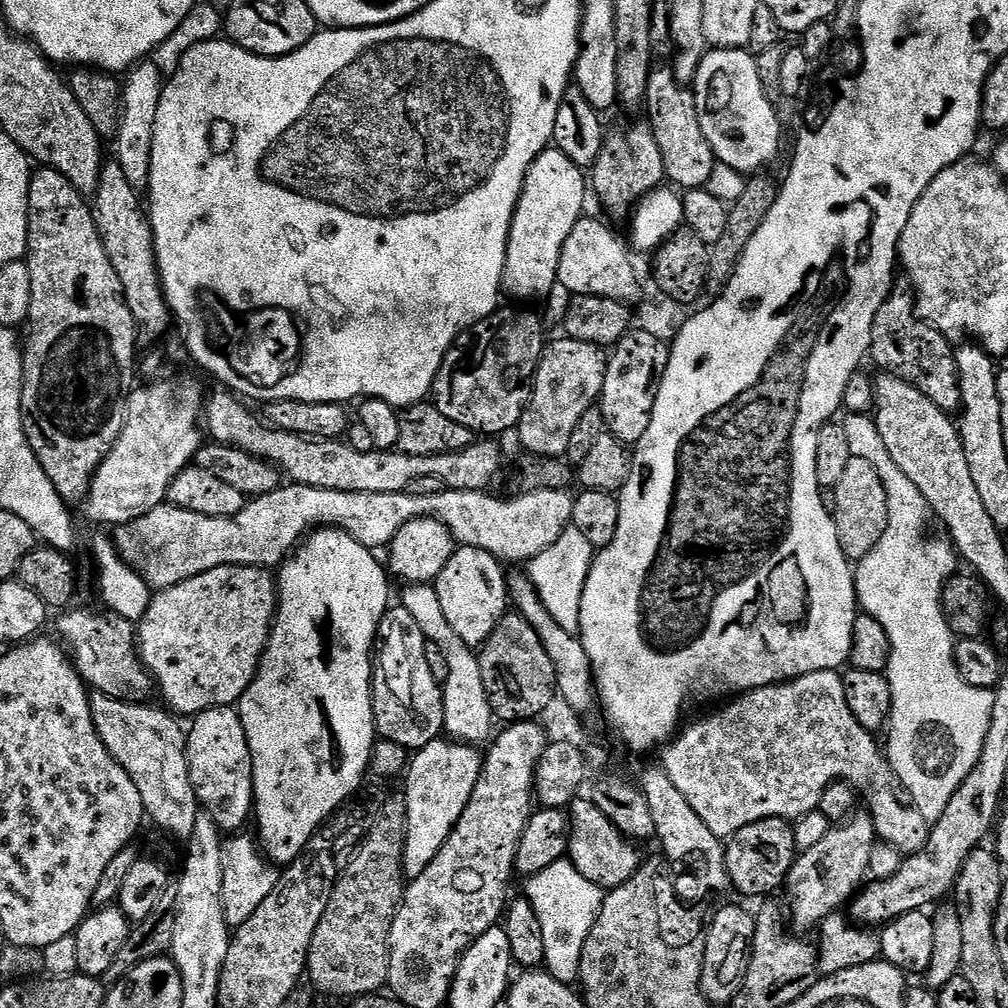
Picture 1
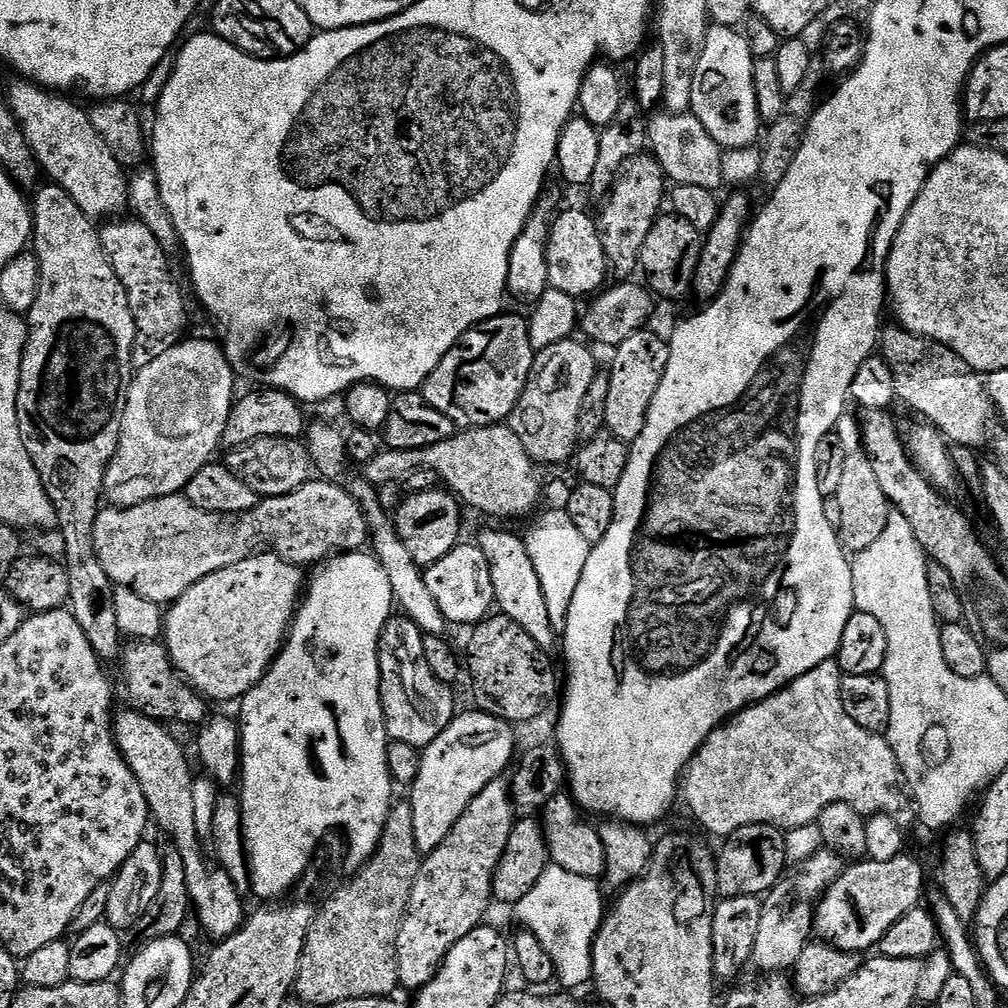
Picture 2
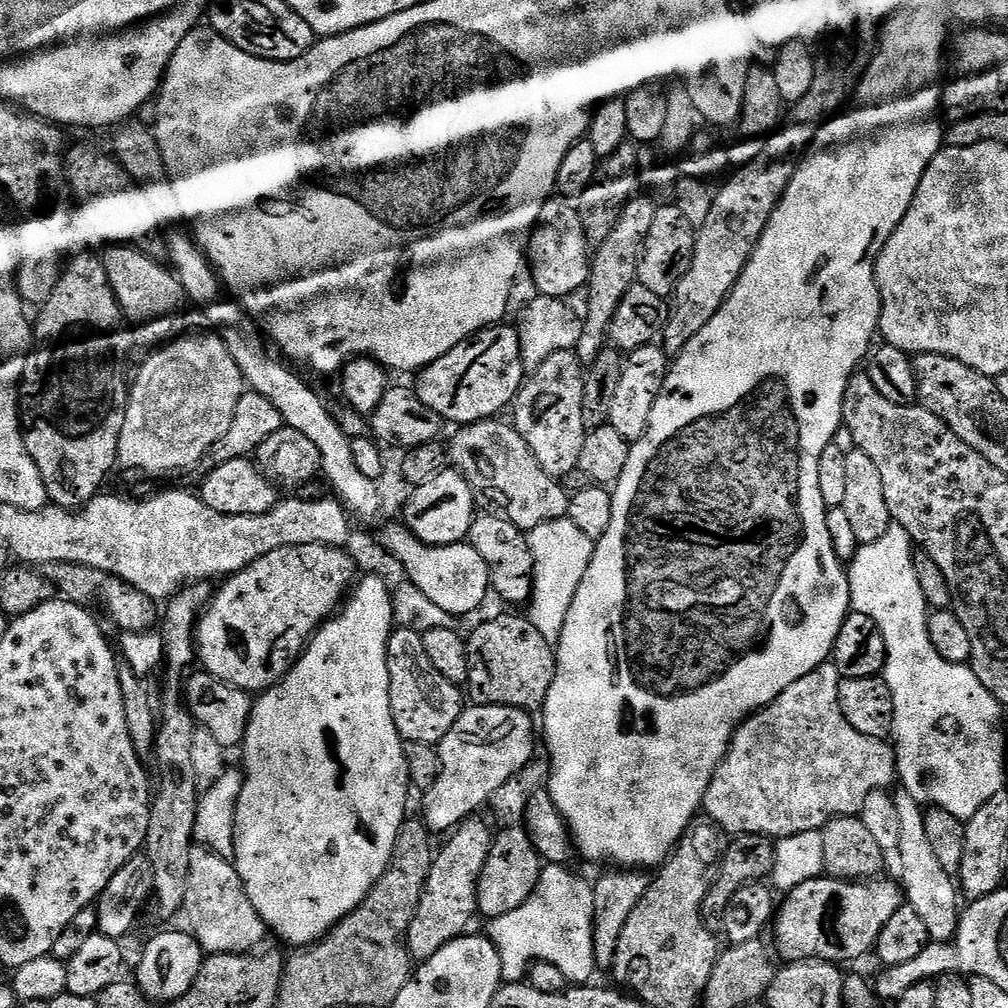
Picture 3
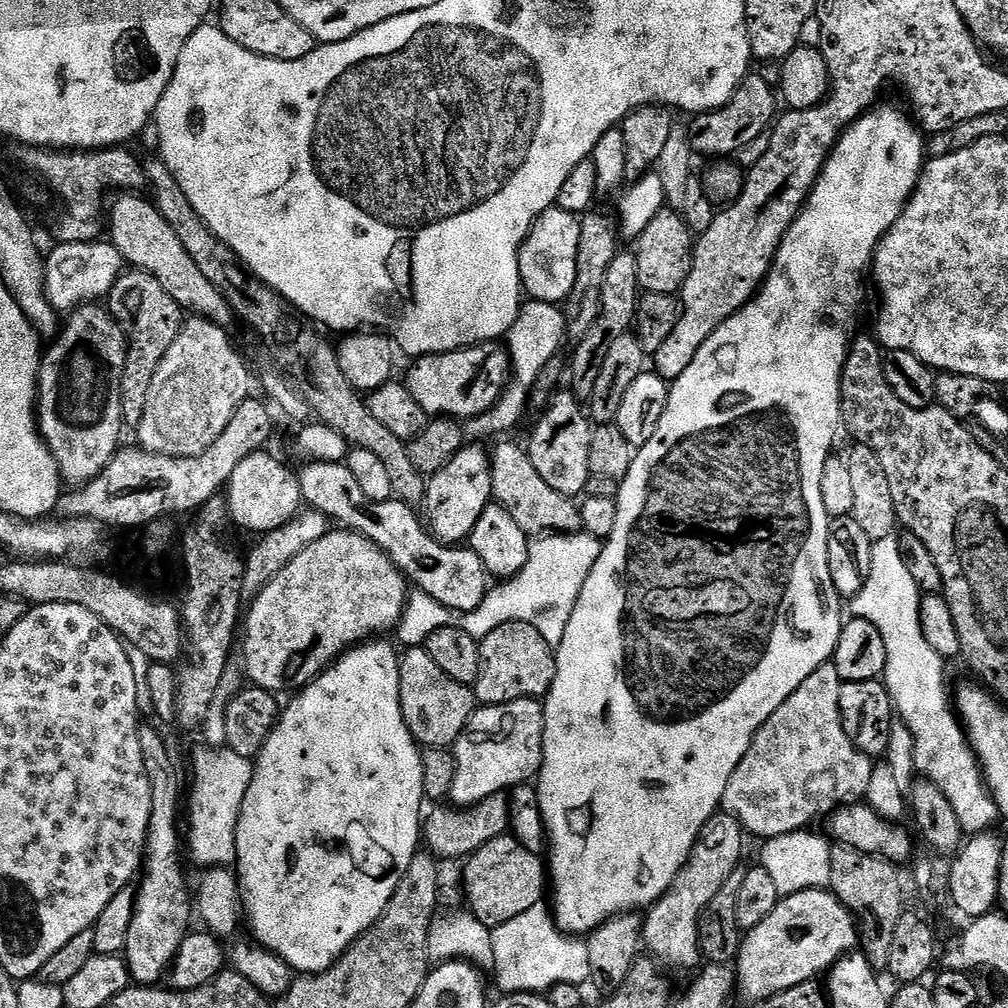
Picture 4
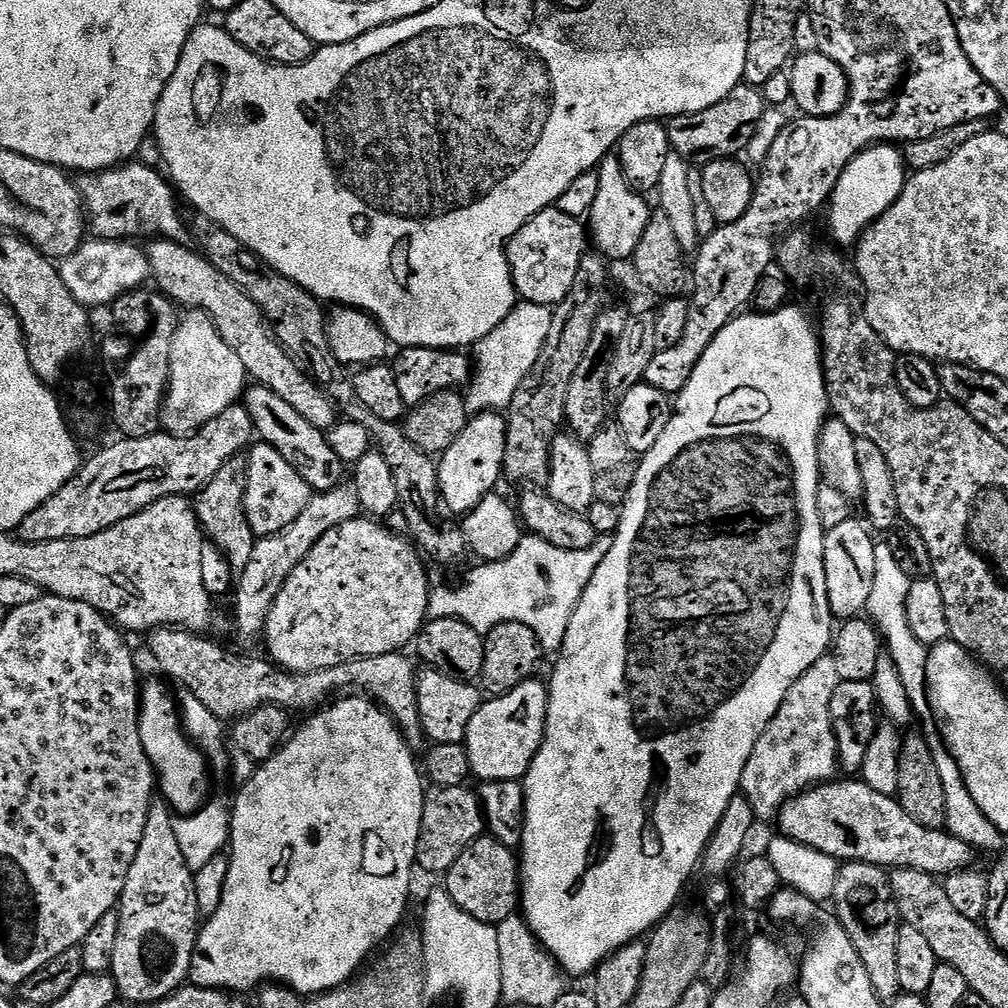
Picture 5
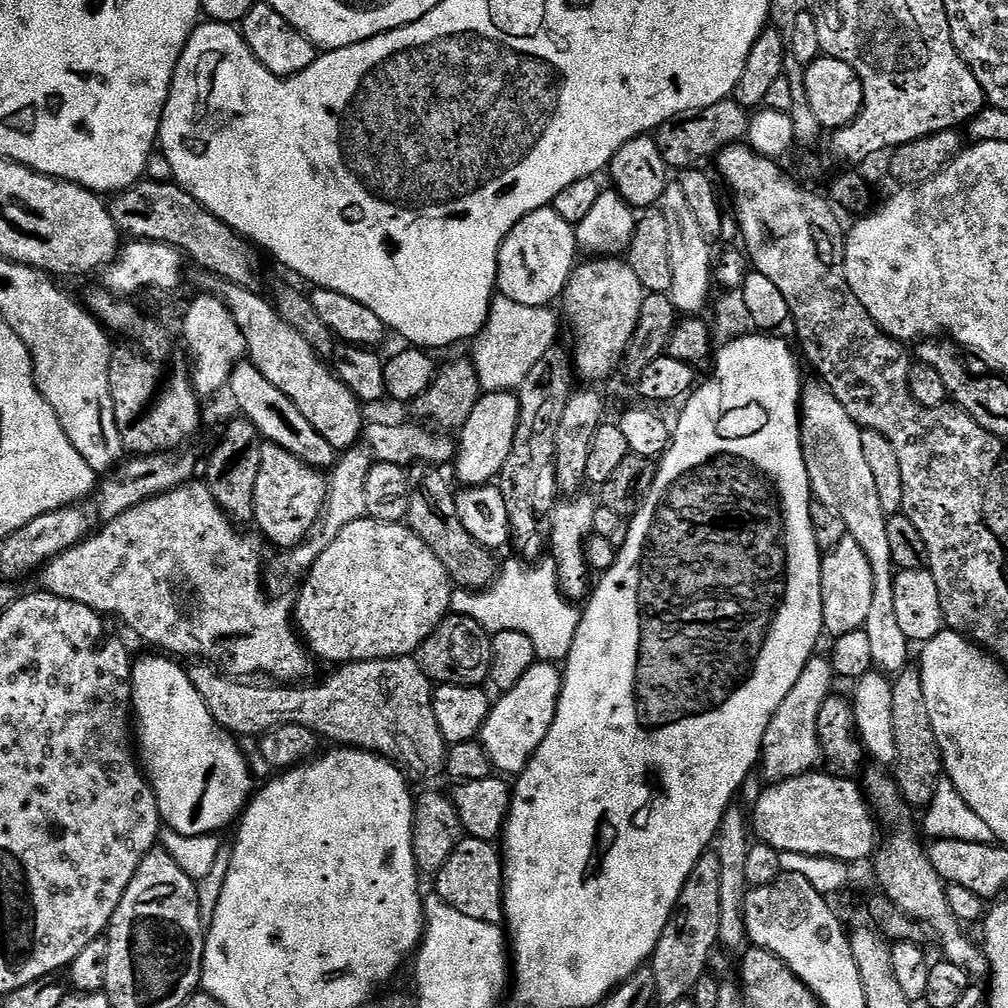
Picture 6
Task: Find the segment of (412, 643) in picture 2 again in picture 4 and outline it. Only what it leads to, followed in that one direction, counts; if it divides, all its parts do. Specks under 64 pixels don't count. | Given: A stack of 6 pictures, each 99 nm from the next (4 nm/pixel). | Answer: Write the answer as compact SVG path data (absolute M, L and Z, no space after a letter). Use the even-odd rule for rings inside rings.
M409 647L399 657L400 705L402 718L417 745L430 748L448 748L464 733L465 726L478 707L476 693L467 684L454 682L430 658L427 647Z

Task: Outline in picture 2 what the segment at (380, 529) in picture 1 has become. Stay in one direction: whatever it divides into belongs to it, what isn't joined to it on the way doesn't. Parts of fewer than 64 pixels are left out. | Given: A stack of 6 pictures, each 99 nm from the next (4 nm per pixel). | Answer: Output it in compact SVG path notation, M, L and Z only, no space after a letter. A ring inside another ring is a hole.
M313 478L290 494L261 499L254 510L237 516L198 510L198 506L194 506L183 494L177 494L144 502L133 508L101 507L94 522L94 546L98 550L98 562L102 562L102 570L106 570L112 583L134 590L134 594L143 600L161 606L172 605L175 600L182 598L182 594L186 594L186 590L190 590L190 586L202 582L202 578L218 570L226 570L226 566L234 566L234 562L242 562L261 552L272 552L288 564L316 566L337 554L359 553L363 549L360 547L363 544L365 547L369 540L368 519L360 503L348 493L347 487L323 478Z

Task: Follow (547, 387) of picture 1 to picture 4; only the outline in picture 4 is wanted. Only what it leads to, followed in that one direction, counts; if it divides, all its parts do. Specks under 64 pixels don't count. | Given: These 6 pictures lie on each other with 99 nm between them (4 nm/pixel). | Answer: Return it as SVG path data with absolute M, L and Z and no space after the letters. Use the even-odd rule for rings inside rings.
M560 390L543 405L540 417L532 428L532 437L526 443L526 451L538 475L558 494L576 498L583 493L590 473L590 423L581 401L571 391Z

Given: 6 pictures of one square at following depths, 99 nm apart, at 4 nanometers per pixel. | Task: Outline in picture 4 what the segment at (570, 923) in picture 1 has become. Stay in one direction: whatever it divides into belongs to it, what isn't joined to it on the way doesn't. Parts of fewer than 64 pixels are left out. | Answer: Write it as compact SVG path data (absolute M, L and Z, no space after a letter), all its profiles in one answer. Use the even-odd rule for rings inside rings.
M543 903L535 904L518 918L492 929L492 968L504 994L547 993L556 984L583 985L588 975L588 945L556 927L553 913Z

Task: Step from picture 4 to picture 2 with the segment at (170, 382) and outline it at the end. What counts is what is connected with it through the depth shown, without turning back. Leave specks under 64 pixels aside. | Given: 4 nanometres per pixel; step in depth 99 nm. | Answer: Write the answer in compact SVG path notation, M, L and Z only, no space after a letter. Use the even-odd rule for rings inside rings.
M184 340L181 344L176 344L173 348L166 349L161 356L154 357L141 372L139 369L133 375L132 384L128 387L126 410L122 414L122 430L120 431L118 450L106 470L106 478L104 479L104 500L114 508L133 508L163 496L174 496L183 493L185 486L190 482L190 478L194 478L194 474L198 474L198 470L202 470L209 464L213 457L215 457L212 455L215 454L216 447L222 444L222 441L225 439L229 425L228 419L232 413L232 405L238 399L236 384L238 385L238 377L233 372L230 362L224 357L223 347L217 341L215 344L212 340Z

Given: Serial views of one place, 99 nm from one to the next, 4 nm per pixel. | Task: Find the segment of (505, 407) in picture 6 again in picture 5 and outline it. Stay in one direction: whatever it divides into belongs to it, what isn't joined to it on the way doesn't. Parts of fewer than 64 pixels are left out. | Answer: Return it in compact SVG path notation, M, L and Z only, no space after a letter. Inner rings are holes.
M499 411L478 413L469 419L466 430L458 434L458 442L439 457L440 493L453 514L472 512L482 498L493 495L492 487L504 476L507 430L507 419Z

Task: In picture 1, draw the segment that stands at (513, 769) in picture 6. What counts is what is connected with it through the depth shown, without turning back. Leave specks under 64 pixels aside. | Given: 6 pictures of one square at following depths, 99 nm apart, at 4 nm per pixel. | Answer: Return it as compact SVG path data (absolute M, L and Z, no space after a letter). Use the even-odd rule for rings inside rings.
M451 738L430 742L411 757L406 773L408 829L404 847L405 877L422 874L422 870L426 870L434 858L438 858L438 850L442 850L446 838L450 838L458 818L462 818L462 810L466 810L470 802L470 794L474 794L474 786L478 786L482 769L484 756L481 749Z

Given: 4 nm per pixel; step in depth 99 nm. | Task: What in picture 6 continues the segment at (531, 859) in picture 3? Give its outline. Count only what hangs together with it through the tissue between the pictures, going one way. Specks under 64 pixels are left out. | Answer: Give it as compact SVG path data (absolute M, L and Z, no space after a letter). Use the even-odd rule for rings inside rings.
M473 836L461 838L446 862L434 873L435 895L441 896L454 910L478 918L478 922L503 925L504 919L504 862L502 852L493 841Z

